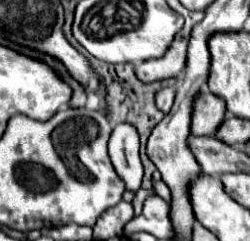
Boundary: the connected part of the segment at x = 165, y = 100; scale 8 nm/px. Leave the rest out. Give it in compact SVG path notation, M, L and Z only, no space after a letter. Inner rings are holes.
M161 88L161 90L157 90L157 94L155 94L155 106L161 110L161 112L169 112L171 110L171 106L173 106L173 98L175 98L175 92L173 92L173 88Z

